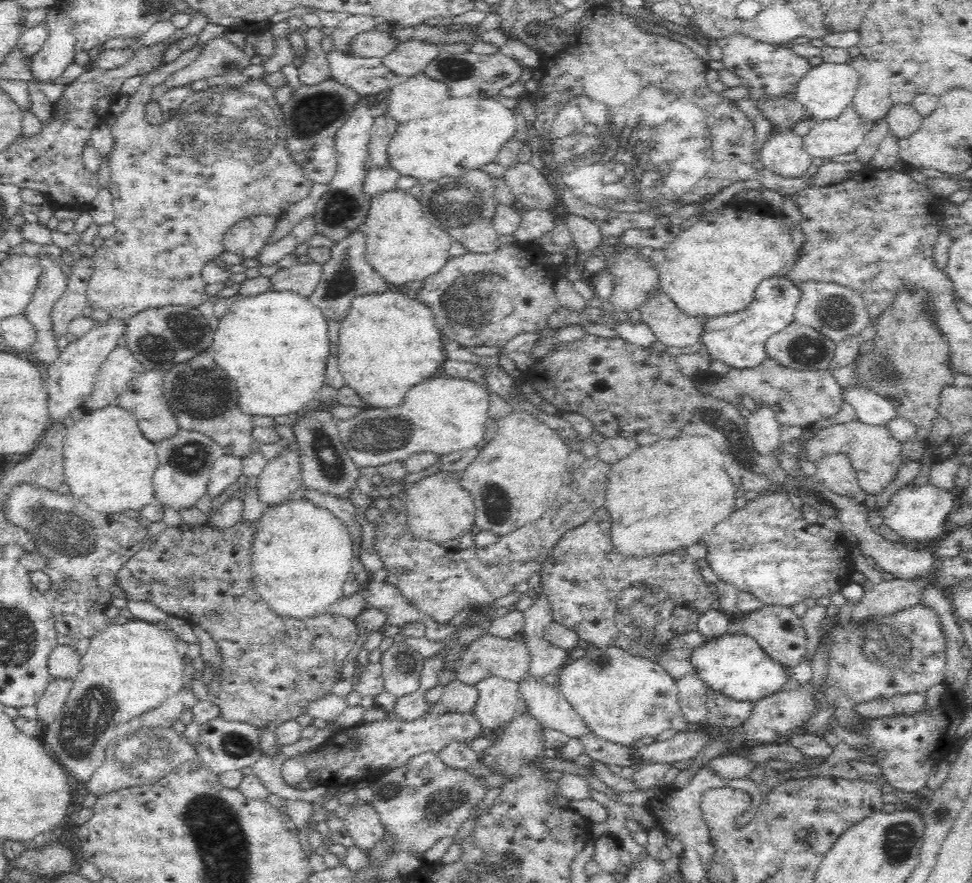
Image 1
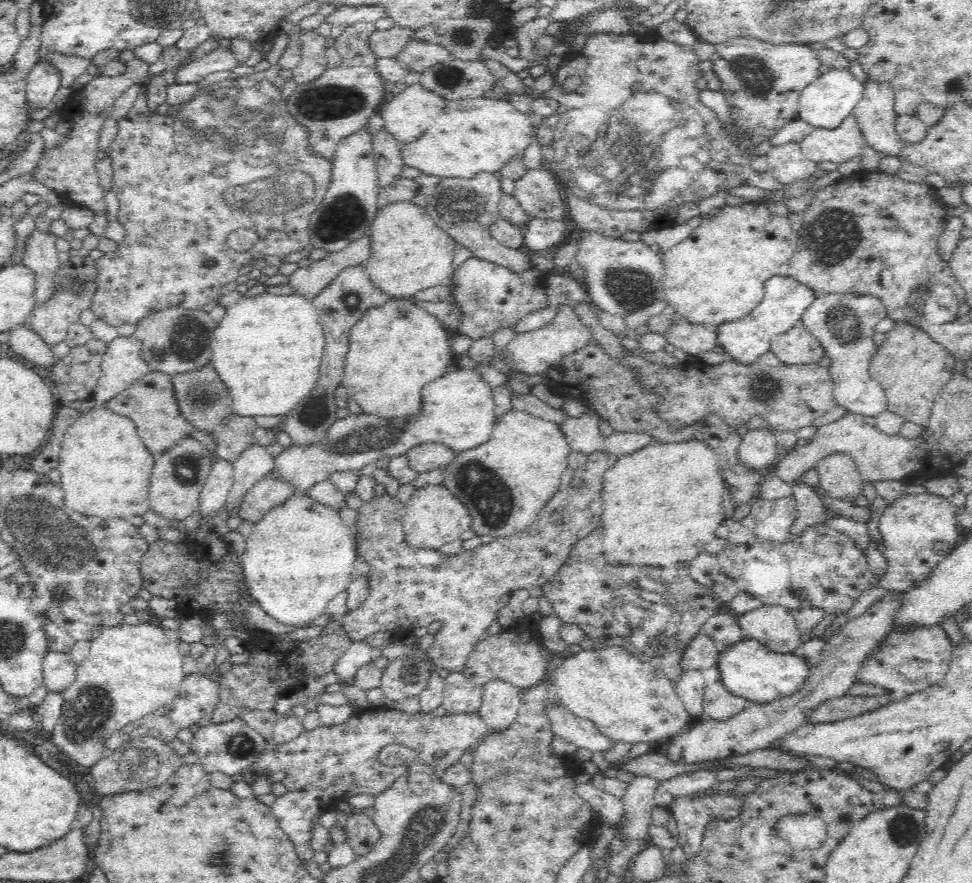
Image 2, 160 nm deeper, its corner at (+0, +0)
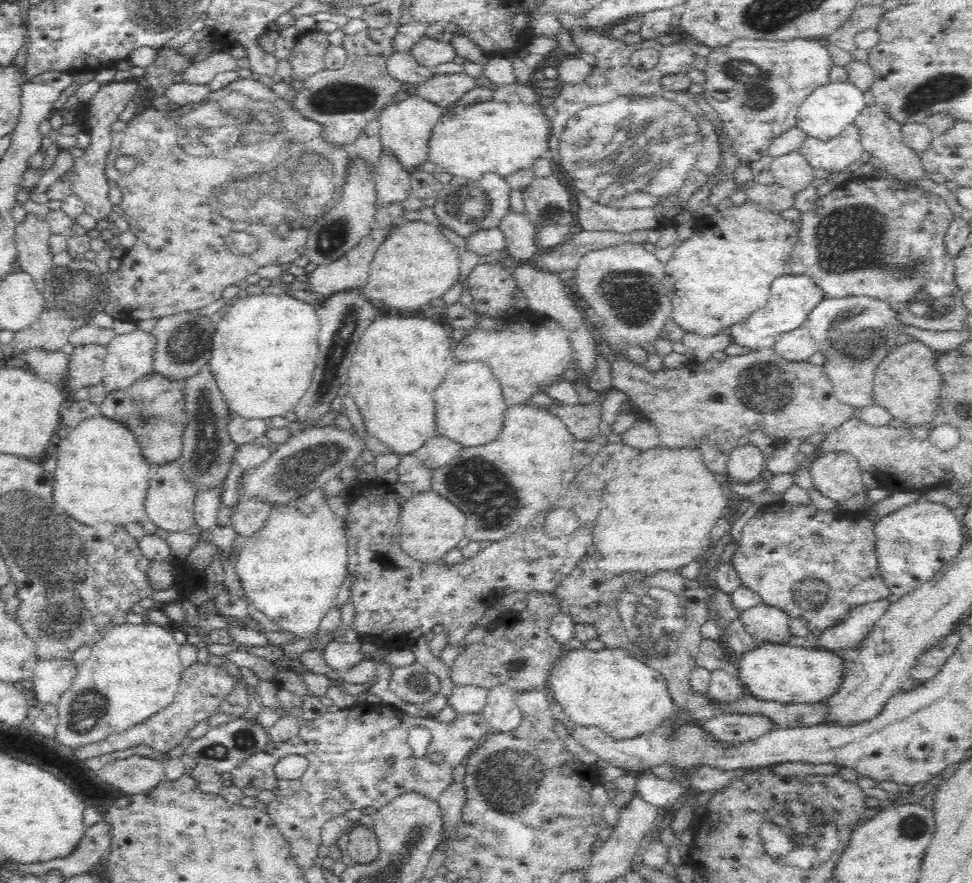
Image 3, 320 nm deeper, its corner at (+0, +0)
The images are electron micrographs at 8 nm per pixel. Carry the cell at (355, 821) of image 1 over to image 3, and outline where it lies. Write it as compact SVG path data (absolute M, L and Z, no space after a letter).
M353 824L348 835L347 850L355 864L368 864L378 858L379 842L373 829Z

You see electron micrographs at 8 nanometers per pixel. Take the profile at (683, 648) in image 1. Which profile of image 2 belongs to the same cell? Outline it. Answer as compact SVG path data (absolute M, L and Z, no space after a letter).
M700 633L690 640L688 648L684 650L680 658L680 666L683 671L709 669L718 665L718 658L722 650L716 646L714 639Z

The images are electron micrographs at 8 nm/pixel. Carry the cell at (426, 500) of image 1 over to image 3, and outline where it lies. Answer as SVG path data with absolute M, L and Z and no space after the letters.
M434 492L413 493L408 500L400 503L397 539L402 551L422 563L440 561L465 537L466 515L446 497Z

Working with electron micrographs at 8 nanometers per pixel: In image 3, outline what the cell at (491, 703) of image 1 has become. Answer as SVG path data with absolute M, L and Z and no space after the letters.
M499 685L489 690L486 706L481 713L493 732L510 734L520 726L523 716L517 699L518 692L507 685Z

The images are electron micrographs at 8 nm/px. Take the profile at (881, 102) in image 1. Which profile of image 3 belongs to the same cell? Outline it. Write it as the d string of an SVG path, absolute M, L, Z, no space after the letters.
M874 102L866 106L857 116L854 124L860 130L862 147L865 151L870 152L871 156L876 156L880 160L881 165L885 167L885 172L892 174L898 180L903 180L903 182L914 182L914 180L927 178L928 172L922 166L919 153L905 144L901 132L903 126L886 116L882 105L876 105Z

